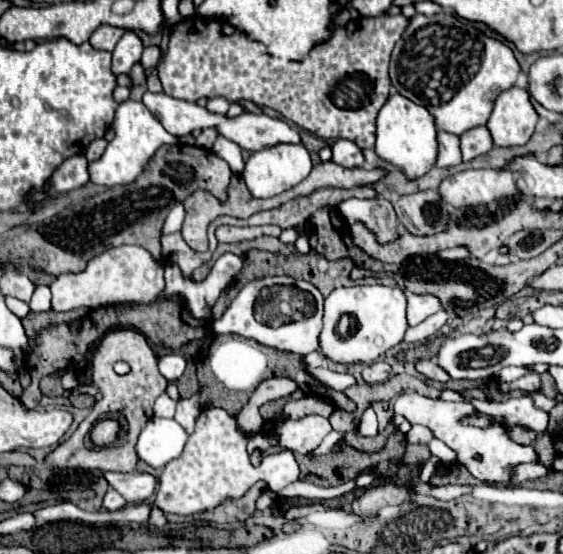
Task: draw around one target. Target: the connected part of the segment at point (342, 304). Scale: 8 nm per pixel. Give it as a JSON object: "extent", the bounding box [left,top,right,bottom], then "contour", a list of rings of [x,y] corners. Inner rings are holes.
{"extent":[319,286,407,364],"contour":[[[343,286],[335,288],[325,298],[325,316],[323,330],[319,334],[319,346],[323,356],[335,364],[361,364],[375,362],[389,348],[403,340],[407,330],[405,320],[405,294],[401,288],[389,286]],[[343,316],[351,316],[353,324],[347,328],[347,334],[337,332],[337,324]]]}

